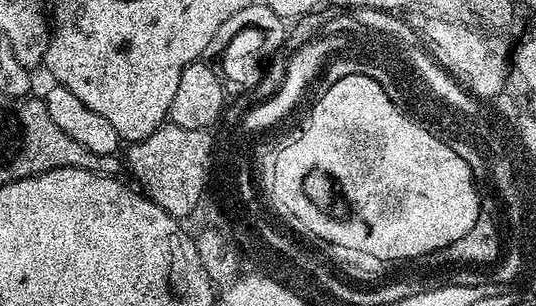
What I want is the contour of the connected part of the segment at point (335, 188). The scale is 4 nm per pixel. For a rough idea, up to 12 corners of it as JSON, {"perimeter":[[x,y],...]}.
{"perimeter":[[363,73],[270,179],[300,227],[425,258],[478,218],[468,163]]}

